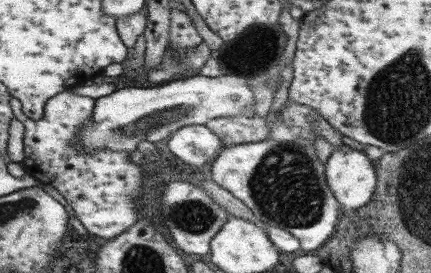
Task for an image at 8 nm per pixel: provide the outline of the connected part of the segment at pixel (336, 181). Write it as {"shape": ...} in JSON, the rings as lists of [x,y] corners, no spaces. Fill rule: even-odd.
{"shape":[[[348,145],[332,151],[326,160],[327,184],[344,212],[356,211],[368,203],[376,191],[376,168],[366,153]]]}

